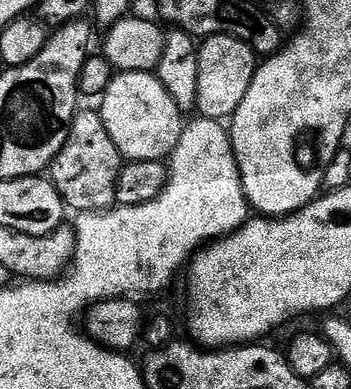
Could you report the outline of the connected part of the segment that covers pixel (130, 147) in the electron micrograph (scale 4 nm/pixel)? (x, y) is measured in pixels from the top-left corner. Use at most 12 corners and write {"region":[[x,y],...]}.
{"region":[[114,74],[99,110],[129,161],[161,161],[183,112],[156,74]]}

